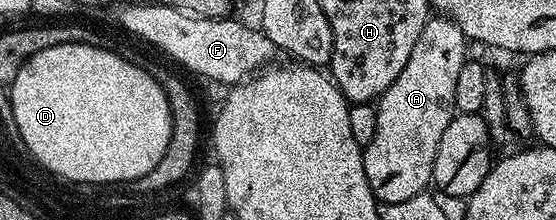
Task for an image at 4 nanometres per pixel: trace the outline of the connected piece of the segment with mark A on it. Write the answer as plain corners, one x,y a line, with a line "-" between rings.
429,18
403,73
376,100
375,133
363,148
363,173
367,173
367,185
371,185
378,204
407,201
430,186
439,137
455,114
455,81
466,62
466,44
463,29
451,19

